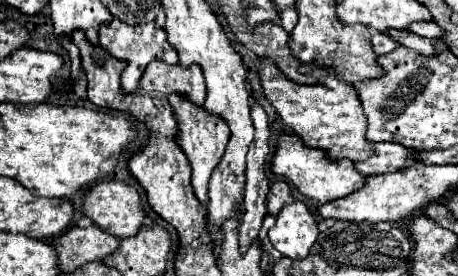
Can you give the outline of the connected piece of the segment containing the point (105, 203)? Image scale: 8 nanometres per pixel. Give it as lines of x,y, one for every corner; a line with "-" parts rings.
115,179
99,181
87,189
85,199
83,199
83,215
89,217
101,231
115,235
119,239
123,239
127,235
135,235
135,231
139,231
139,227
143,225
143,219
145,219
139,193
133,187
129,187
127,183
115,181

